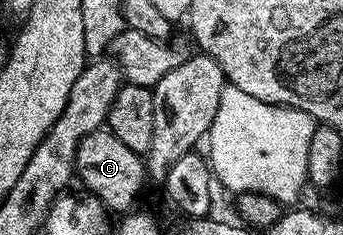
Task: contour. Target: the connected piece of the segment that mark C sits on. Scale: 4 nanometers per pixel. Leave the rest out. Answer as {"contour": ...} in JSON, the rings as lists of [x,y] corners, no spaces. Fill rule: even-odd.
{"contour":[[[101,127],[86,135],[82,143],[78,143],[74,173],[78,181],[80,177],[81,183],[88,188],[85,190],[91,196],[97,197],[105,209],[113,214],[123,215],[137,204],[135,201],[144,189],[146,161],[141,154],[130,151],[130,147],[126,147],[126,143],[118,139],[118,135],[114,135],[106,127]]]}

